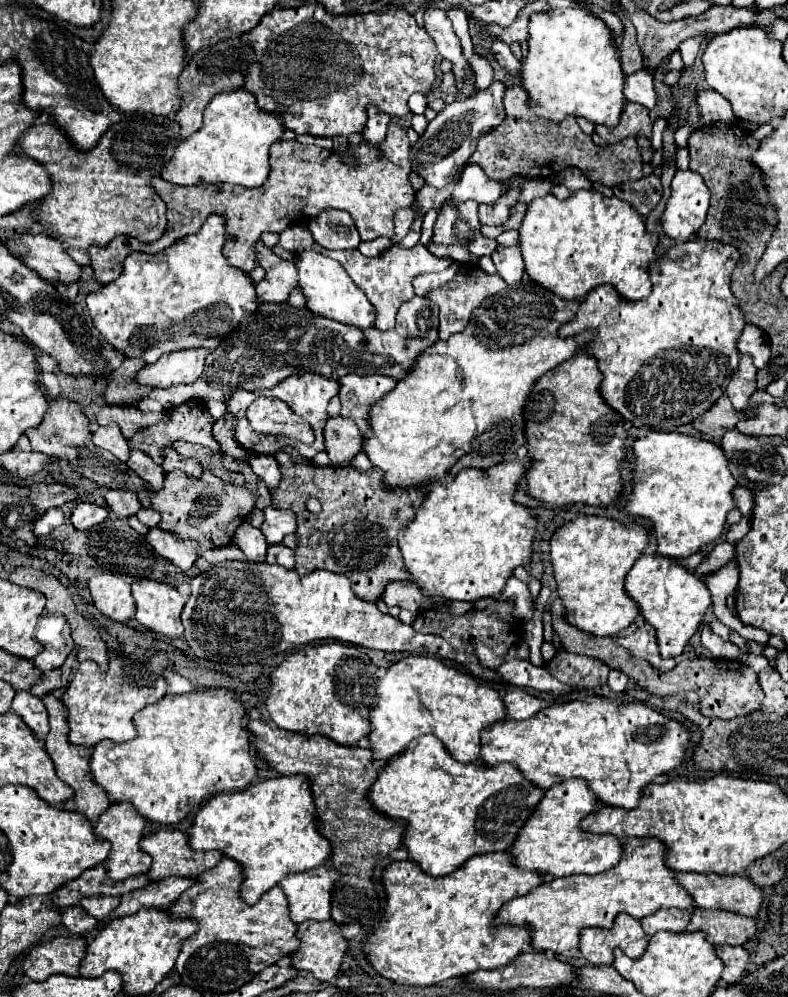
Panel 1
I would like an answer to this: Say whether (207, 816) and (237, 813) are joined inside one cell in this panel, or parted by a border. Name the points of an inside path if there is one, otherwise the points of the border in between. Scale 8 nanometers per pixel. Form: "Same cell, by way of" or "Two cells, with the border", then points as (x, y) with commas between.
Same cell, by way of (215, 821)

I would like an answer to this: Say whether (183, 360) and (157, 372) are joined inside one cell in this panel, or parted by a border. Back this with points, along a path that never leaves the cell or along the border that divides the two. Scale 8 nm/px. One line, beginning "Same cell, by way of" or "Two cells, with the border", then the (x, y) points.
Same cell, by way of (170, 369)

